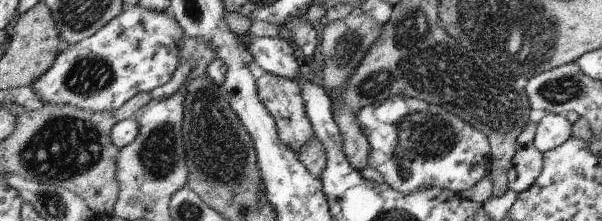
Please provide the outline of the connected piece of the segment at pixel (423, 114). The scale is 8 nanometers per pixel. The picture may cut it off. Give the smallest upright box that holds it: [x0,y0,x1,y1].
[351,95,493,193]

